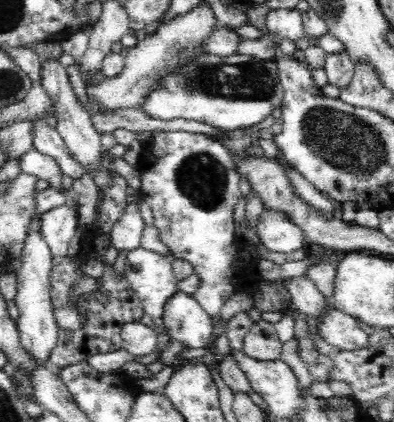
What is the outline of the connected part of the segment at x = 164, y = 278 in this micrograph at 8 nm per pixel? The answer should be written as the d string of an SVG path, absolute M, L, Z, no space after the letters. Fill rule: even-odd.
M138 247L127 254L123 276L141 299L145 314L154 318L163 318L168 299L177 291L178 279L173 273L171 259L150 249Z

